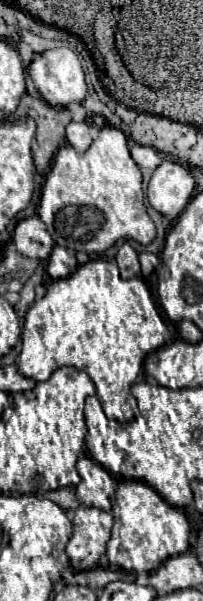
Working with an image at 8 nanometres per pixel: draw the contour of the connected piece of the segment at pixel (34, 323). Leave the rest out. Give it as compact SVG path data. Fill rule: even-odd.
M95 259L81 265L75 273L71 273L71 277L53 281L45 297L31 305L31 309L25 315L21 343L22 349L17 367L25 377L35 381L47 381L51 373L57 371L59 367L65 365L77 367L93 379L97 387L97 399L101 401L105 415L109 419L125 423L135 417L133 413L135 399L129 389L135 383L137 375L141 373L145 357L155 349L161 349L163 345L171 343L171 335L161 315L155 309L147 285L137 277L127 281L121 279L115 261Z

